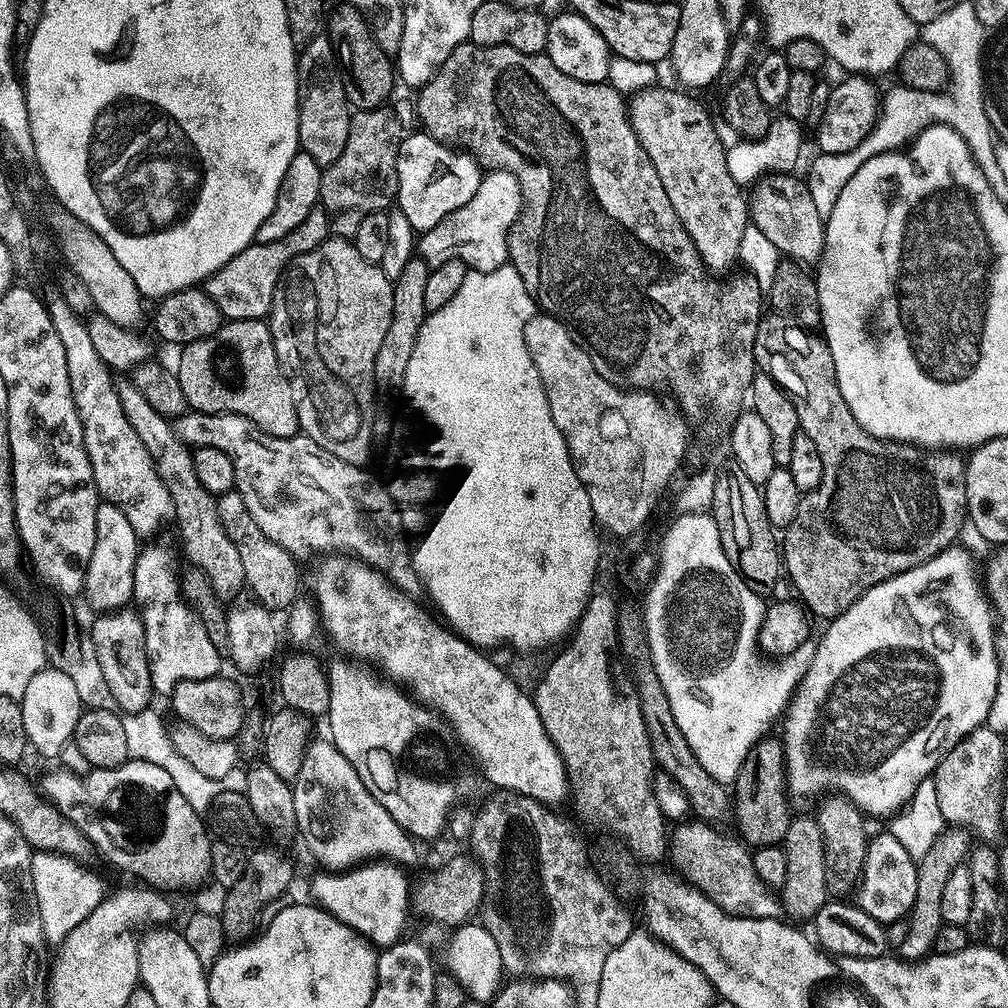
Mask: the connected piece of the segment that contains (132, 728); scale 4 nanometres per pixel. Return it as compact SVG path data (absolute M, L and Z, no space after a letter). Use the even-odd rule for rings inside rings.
M155 709L140 711L134 715L125 713L123 715L123 725L126 729L126 748L129 759L152 762L166 770L171 775L178 792L186 798L194 811L201 814L205 813L210 809L214 798L224 791L244 793L246 790L249 773L246 770L243 771L243 767L237 765L222 778L214 779L199 773L194 766L190 765L190 762L186 761L186 758L182 758L174 750L169 729L167 726L165 728L161 716L156 713Z

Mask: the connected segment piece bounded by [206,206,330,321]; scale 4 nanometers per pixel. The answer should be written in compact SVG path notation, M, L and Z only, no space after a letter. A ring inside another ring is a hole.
M317 206L306 214L305 220L299 226L294 226L290 234L278 238L278 242L266 242L249 244L246 250L234 254L226 266L222 266L213 276L206 281L206 291L210 299L216 303L221 317L225 321L230 320L264 320L272 311L272 299L276 283L280 275L288 267L289 262L296 256L306 254L314 250L324 240L329 239L330 229L328 226L328 215L324 209Z

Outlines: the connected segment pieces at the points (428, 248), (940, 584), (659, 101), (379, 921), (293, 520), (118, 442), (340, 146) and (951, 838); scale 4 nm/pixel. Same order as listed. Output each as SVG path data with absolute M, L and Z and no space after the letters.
M492 170L481 175L474 198L466 206L458 206L458 210L446 214L438 226L419 237L419 259L425 260L429 269L442 266L442 262L460 260L477 272L489 272L509 263L508 232L520 214L520 205L520 187L514 174Z
M953 546L947 552L940 552L925 564L914 566L862 594L850 610L835 617L832 624L824 632L824 637L817 642L812 652L812 661L806 674L800 680L788 701L788 707L782 717L784 732L784 771L788 773L788 790L793 797L816 796L825 794L839 794L848 797L861 812L872 816L891 817L907 805L909 799L923 780L929 779L935 772L938 762L958 743L966 734L981 727L985 723L990 711L990 702L994 699L995 687L998 686L999 664L995 658L994 609L978 579L978 568L972 565L972 560L960 549Z
M655 84L631 95L627 107L631 128L647 157L653 163L654 170L657 171L658 178L665 187L666 196L674 207L675 213L678 214L682 226L686 226L692 241L700 251L700 260L713 274L727 273L729 271L727 268L740 259L742 234L750 226L749 199L743 187L733 178L733 169L728 162L724 144L705 106L690 97L693 95L681 89L678 91L660 87L661 85Z
M367 862L347 871L322 874L312 884L311 899L319 907L326 909L334 918L366 937L373 945L387 946L396 943L405 935L404 923L410 916L410 880L404 877L405 869L389 862Z
M186 411L171 421L174 434L189 448L214 446L214 450L222 450L226 458L234 466L234 491L242 494L242 502L246 502L246 510L254 517L254 522L262 529L262 534L270 538L270 542L278 542L291 556L303 558L311 552L320 550L322 554L353 554L365 564L384 573L393 584L402 591L416 594L421 591L420 579L412 565L410 540L404 531L404 523L400 517L400 509L392 500L391 491L384 488L371 476L367 467L350 462L342 462L342 458L334 458L318 442L310 437L297 434L290 438L274 438L263 432L254 422L229 412L194 412Z
M59 302L53 303L50 311L54 330L58 330L58 338L62 338L62 350L66 350L70 390L82 422L84 445L94 470L96 491L100 493L101 501L118 506L122 514L126 514L137 537L152 536L167 520L169 523L173 519L170 490L162 486L162 478L158 478L158 470L154 470L154 462L150 454L146 454L146 446L142 446L130 422L126 422L126 414L122 414L114 373L94 351L87 323L72 312L70 306Z
M327 35L316 36L299 49L296 61L298 82L298 138L300 151L310 154L321 169L328 168L342 150L346 150L346 138L350 134L353 113L346 98L342 72L336 63L336 52Z
M952 826L936 839L934 846L930 846L930 851L918 861L916 866L918 894L914 894L914 906L906 917L910 931L898 950L903 959L915 962L923 960L932 952L934 938L938 938L938 930L945 923L942 918L942 894L946 882L950 879L950 874L954 874L954 870L958 870L958 866L967 861L973 844L974 836L971 831L960 826Z

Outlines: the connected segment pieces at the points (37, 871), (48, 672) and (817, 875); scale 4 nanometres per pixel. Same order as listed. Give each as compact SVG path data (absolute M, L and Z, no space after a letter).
M33 851L33 878L34 878L34 894L38 902L38 912L42 918L42 930L44 931L45 941L59 942L66 938L66 934L70 934L70 930L74 930L74 926L78 926L78 922L82 922L82 918L86 918L86 914L90 914L90 910L94 910L94 906L98 906L105 898L106 889L100 881L100 876L96 872L91 872L79 860L71 860L69 856L60 856L56 852Z
M46 666L42 671L36 672L34 678L30 678L19 702L22 726L26 730L31 751L36 751L40 756L59 757L60 751L72 740L82 711L78 686L70 682L70 674L55 666Z
M797 815L790 822L790 830L786 830L782 847L786 854L786 882L778 890L778 897L783 915L793 916L793 918L788 917L793 921L815 921L818 910L822 910L822 906L830 900L826 882L826 850L822 842L822 830L811 815Z

